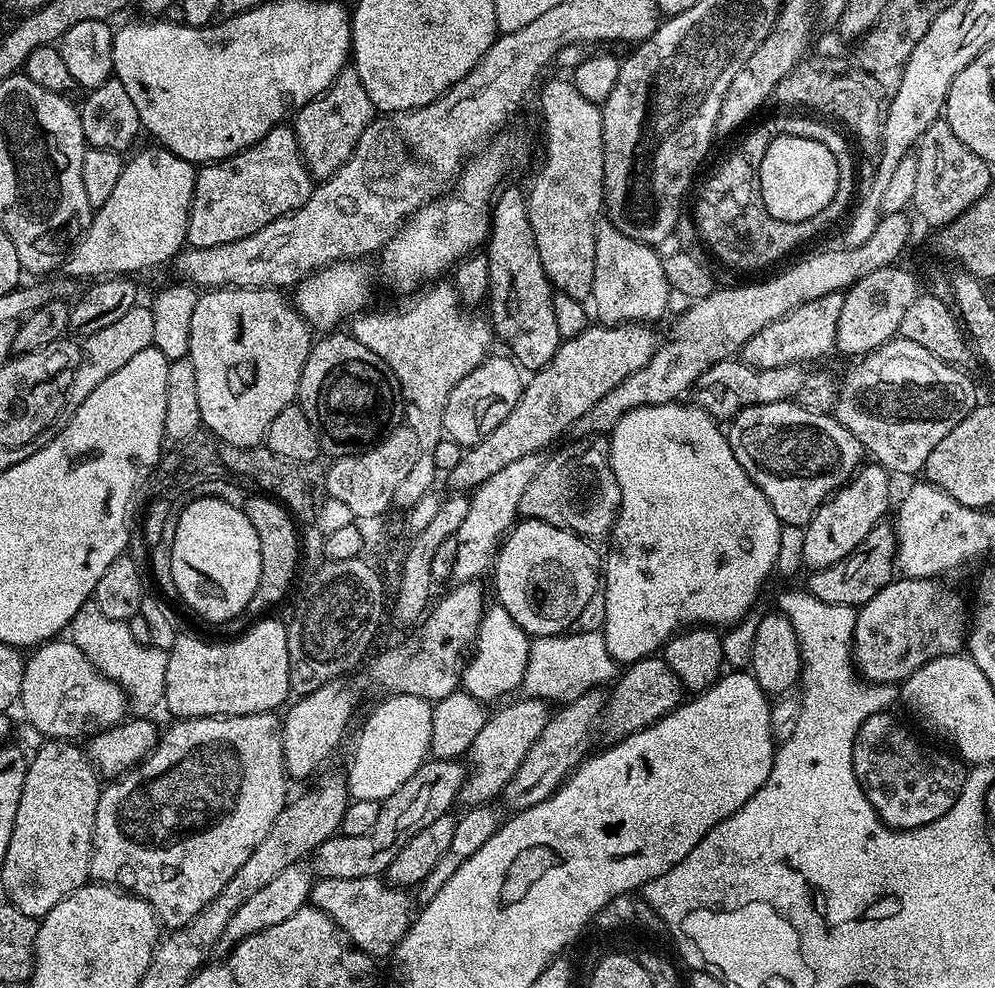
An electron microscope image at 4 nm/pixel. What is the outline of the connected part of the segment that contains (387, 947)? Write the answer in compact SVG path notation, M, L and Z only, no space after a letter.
M325 876L313 883L310 900L315 907L321 908L334 921L337 928L344 933L352 945L361 948L367 956L373 958L391 957L402 942L404 935L407 934L414 919L413 897L405 889L393 888L380 876L367 876L366 878L330 878Z

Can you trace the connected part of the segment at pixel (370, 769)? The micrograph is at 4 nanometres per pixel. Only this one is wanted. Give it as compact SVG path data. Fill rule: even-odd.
M388 694L369 714L360 728L352 765L346 771L348 794L352 800L379 800L383 802L429 759L432 751L433 701L414 694Z

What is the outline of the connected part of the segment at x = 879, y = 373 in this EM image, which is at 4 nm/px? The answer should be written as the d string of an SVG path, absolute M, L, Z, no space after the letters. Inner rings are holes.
M893 338L885 342L881 348L875 348L863 357L844 377L839 377L837 402L834 415L837 422L846 426L854 438L863 446L865 453L875 463L880 464L889 474L896 472L900 476L912 476L923 473L926 458L930 458L930 450L969 416L978 406L976 388L972 380L963 371L963 367L948 364L942 358L930 354L918 342L910 342L903 338Z

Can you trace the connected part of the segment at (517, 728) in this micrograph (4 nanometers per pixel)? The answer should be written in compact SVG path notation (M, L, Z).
M519 698L513 704L500 708L485 719L482 730L478 730L478 738L474 738L470 749L473 768L464 777L464 785L460 791L459 803L468 808L479 808L499 797L505 786L514 778L514 770L522 766L526 754L530 754L530 746L538 742L538 734L546 726L550 708L545 701L531 698Z

